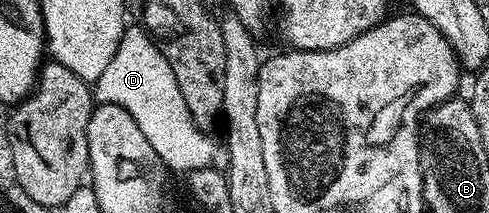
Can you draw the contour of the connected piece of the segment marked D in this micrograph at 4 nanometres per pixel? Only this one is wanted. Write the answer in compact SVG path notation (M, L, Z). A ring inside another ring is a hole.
M129 25L120 37L118 52L114 52L106 72L94 83L94 98L97 103L109 102L126 108L169 171L187 172L213 165L216 150L204 135L207 133L190 116L190 108L182 100L182 88L174 80L174 68L170 68L148 31L139 25Z

